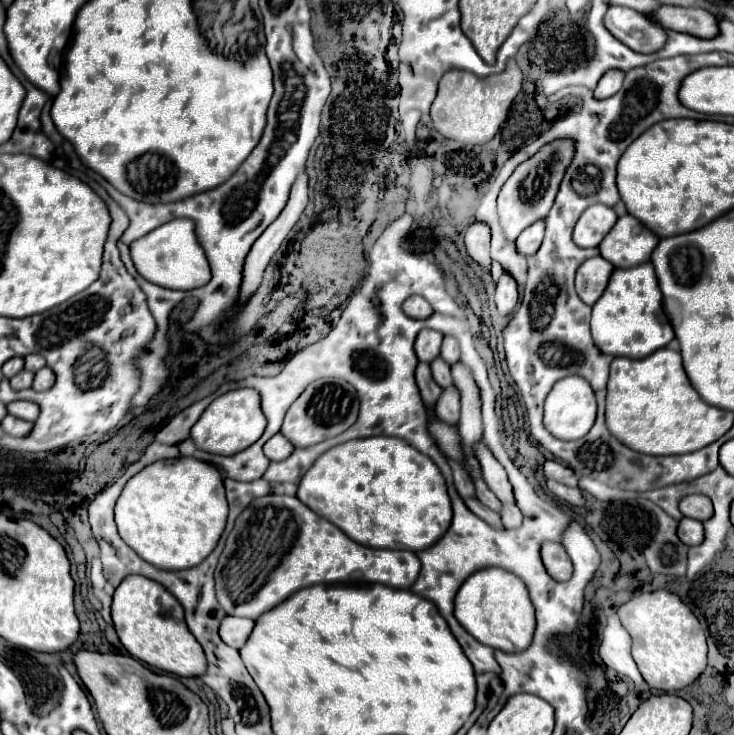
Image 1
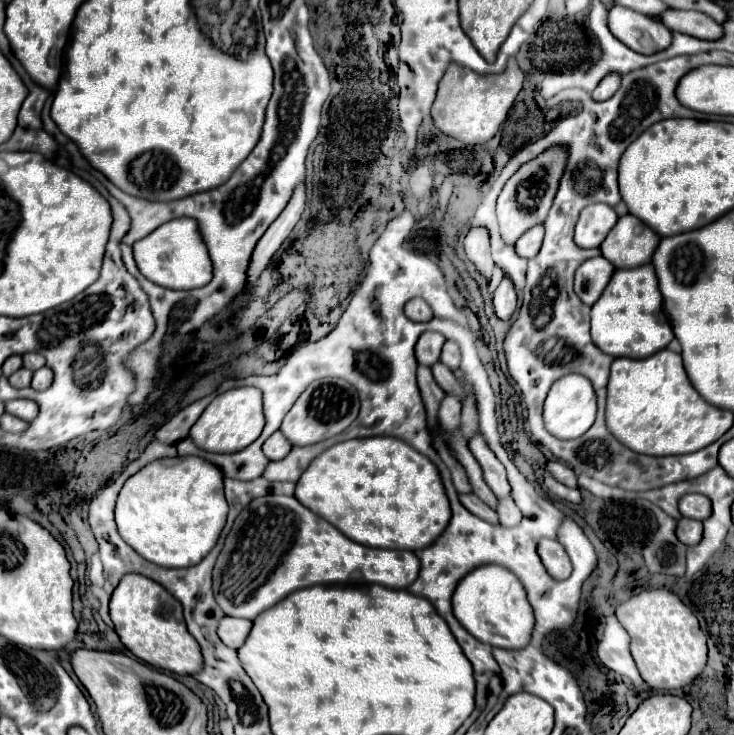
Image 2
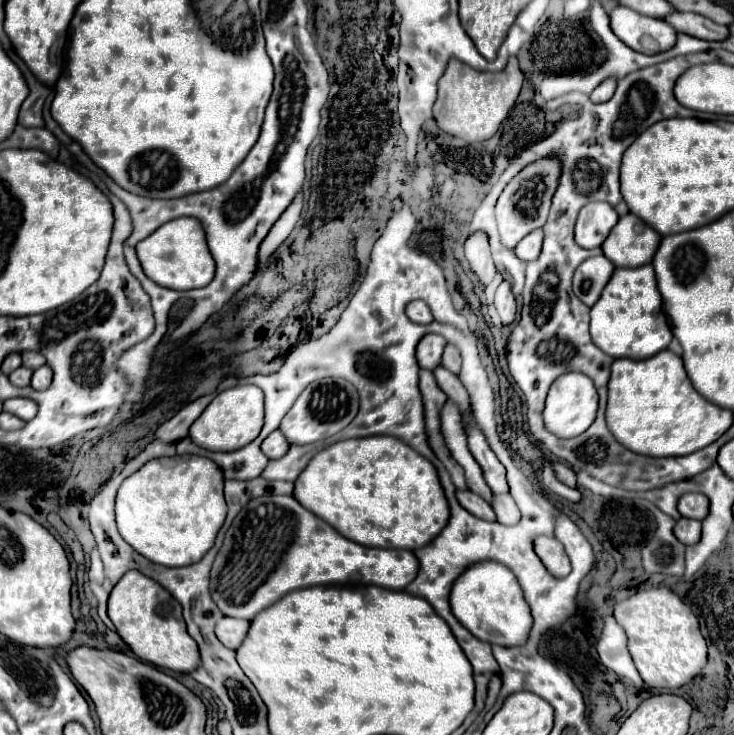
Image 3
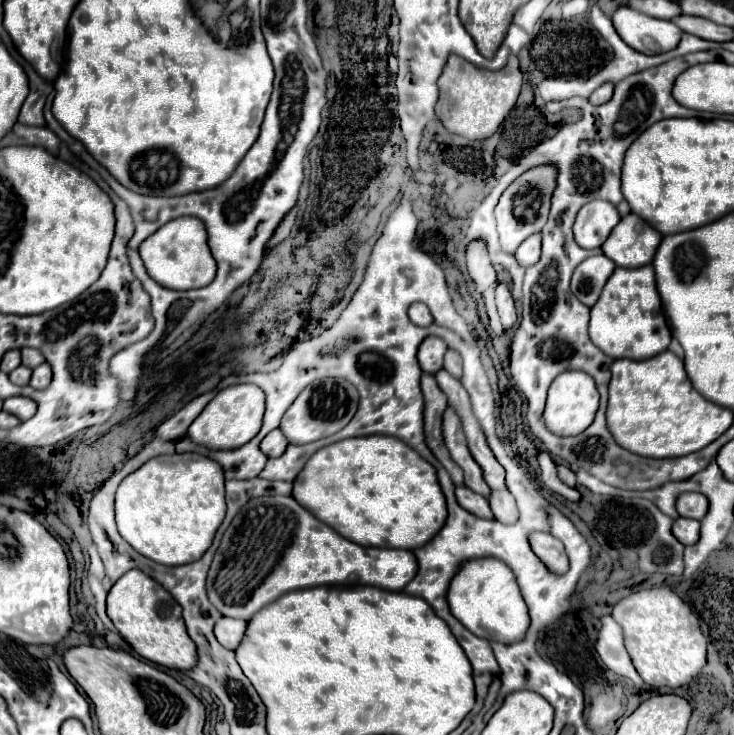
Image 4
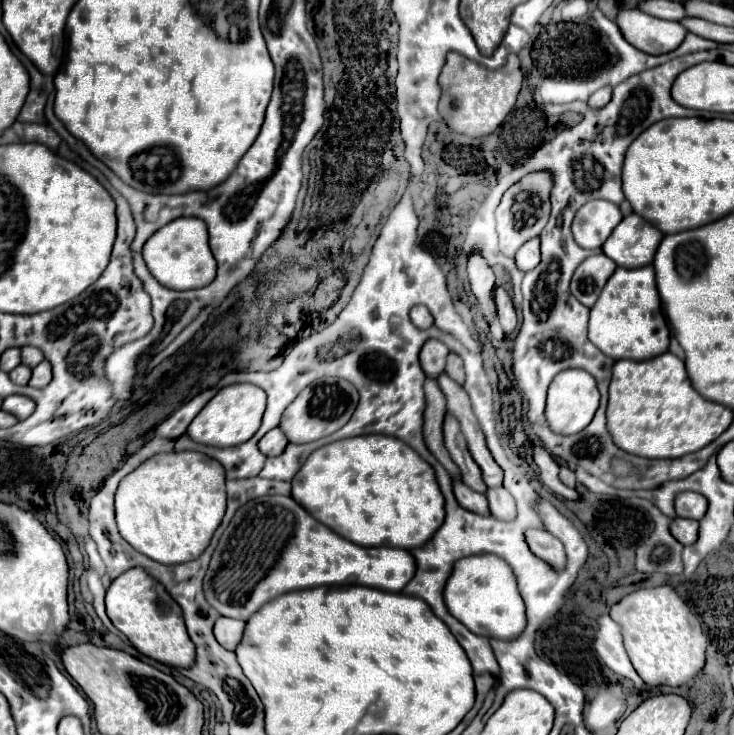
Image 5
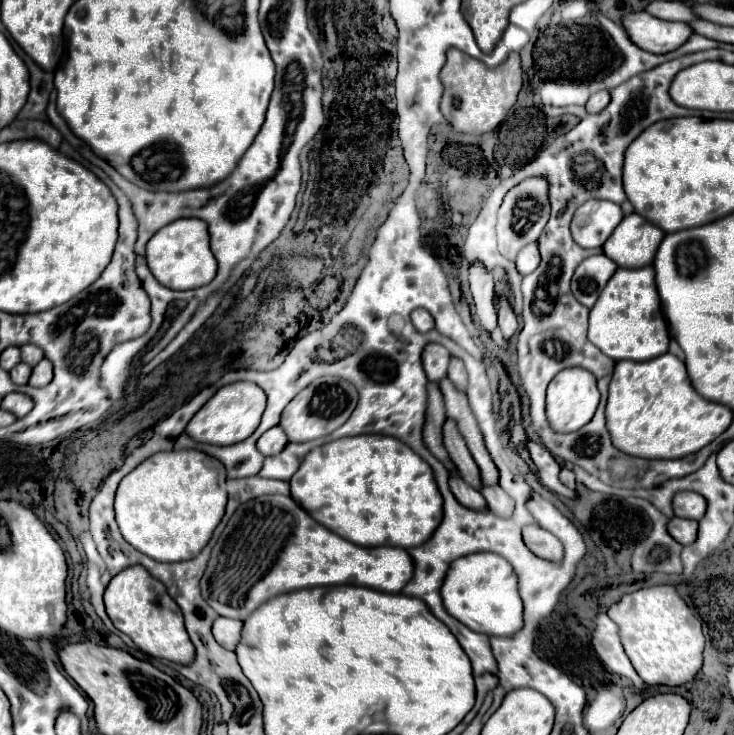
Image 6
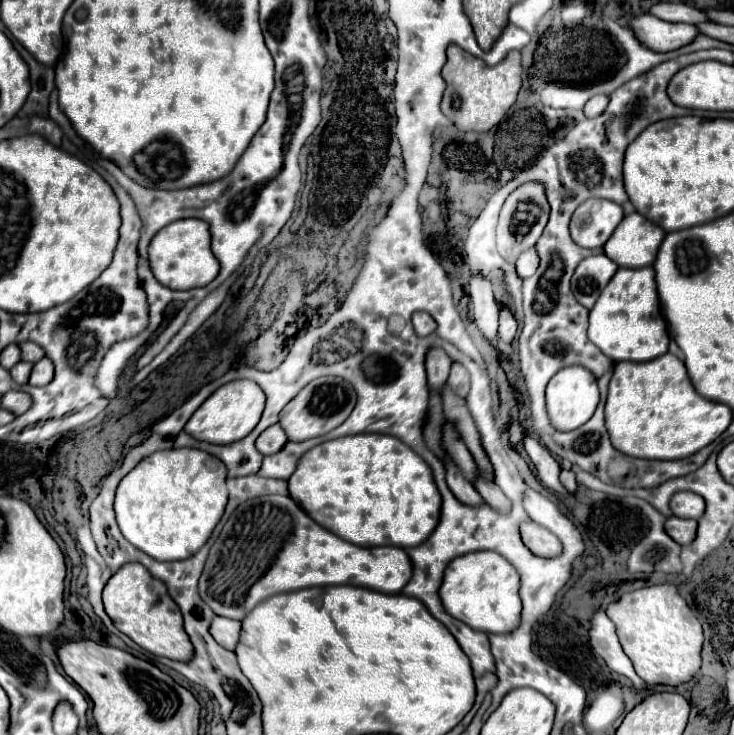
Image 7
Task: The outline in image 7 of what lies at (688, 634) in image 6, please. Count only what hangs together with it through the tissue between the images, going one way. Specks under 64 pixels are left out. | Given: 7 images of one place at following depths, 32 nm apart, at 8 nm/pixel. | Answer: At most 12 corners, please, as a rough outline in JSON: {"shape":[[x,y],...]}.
{"shape":[[674,584],[606,610],[638,676],[690,682],[702,628]]}

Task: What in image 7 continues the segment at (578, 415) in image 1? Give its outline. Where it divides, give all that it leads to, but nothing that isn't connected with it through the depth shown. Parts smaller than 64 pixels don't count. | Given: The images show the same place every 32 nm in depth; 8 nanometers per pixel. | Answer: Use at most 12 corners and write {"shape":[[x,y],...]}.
{"shape":[[562,368],[546,386],[548,418],[580,428],[598,406],[596,378]]}

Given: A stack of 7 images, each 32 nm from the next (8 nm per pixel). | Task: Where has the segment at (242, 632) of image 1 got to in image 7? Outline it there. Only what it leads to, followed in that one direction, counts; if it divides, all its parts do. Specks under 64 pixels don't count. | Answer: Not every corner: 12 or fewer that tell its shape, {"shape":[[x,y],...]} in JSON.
{"shape":[[216,616],[210,632],[226,650],[240,640],[242,622]]}

